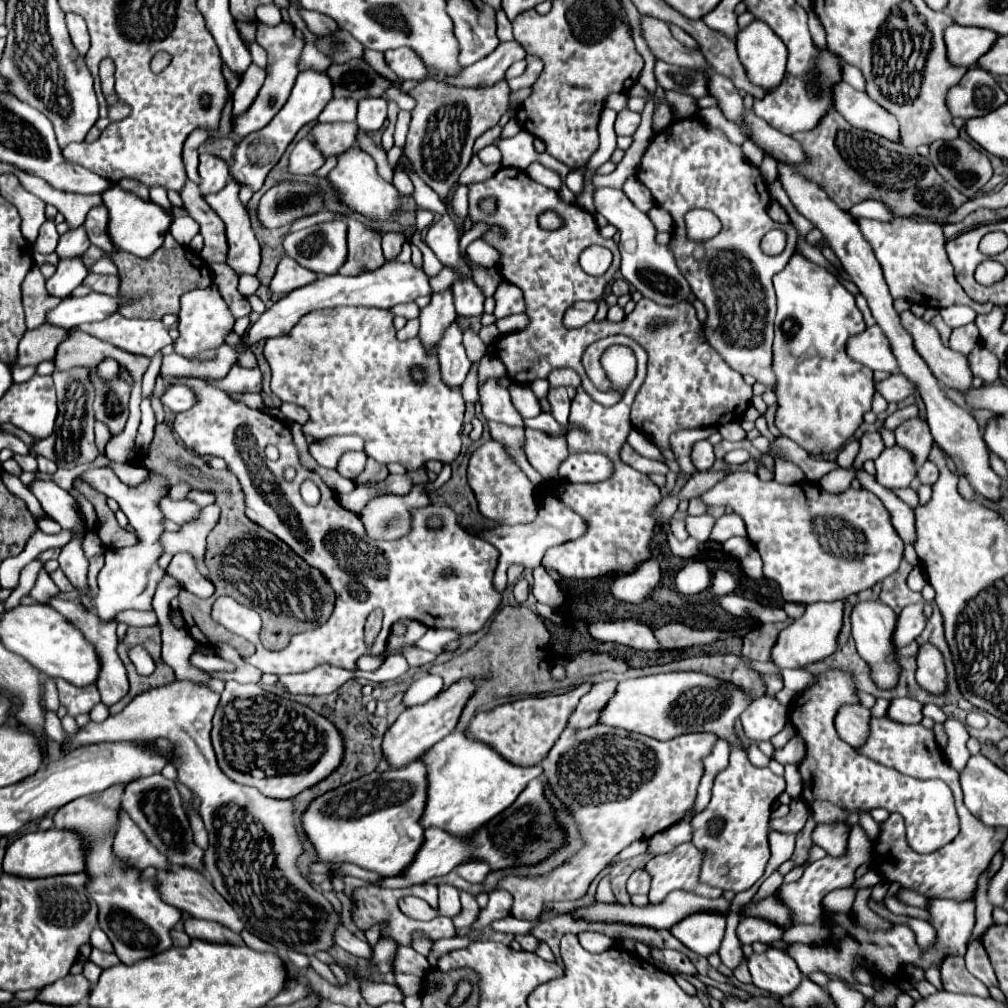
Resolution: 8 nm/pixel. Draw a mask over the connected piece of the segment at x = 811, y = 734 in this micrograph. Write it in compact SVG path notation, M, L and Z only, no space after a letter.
M831 668L815 676L815 684L807 686L801 696L789 706L789 722L807 746L807 754L799 764L803 778L801 798L811 808L817 824L845 822L845 814L871 812L873 808L885 808L899 812L905 818L907 842L917 852L933 852L943 848L959 834L959 816L955 812L953 794L943 780L915 780L897 770L885 770L875 760L855 752L835 732L835 714L851 702L859 702L857 686L851 672Z

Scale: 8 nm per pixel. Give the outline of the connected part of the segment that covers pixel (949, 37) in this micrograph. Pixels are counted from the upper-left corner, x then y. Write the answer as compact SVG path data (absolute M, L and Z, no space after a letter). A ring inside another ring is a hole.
M951 24L945 30L947 56L955 66L973 66L995 44L999 34L975 26Z

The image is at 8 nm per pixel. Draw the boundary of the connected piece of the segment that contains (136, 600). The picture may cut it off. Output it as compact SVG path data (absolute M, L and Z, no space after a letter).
M95 468L87 470L85 474L79 476L87 484L91 484L95 490L107 494L109 498L115 498L117 504L121 506L123 514L129 518L129 524L137 532L137 544L129 548L119 548L119 550L107 550L105 552L105 566L99 572L99 592L95 596L95 610L101 618L113 618L117 612L133 608L133 610L153 610L151 600L155 594L155 588L159 580L165 576L165 570L159 568L157 560L163 554L161 546L161 534L165 532L163 528L163 512L159 508L159 500L169 496L169 482L165 476L151 472L149 480L131 488L125 486L109 468Z

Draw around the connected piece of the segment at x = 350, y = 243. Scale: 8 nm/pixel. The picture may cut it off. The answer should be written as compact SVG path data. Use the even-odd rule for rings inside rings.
M347 220L347 262L339 268L341 276L357 276L361 272L377 270L385 264L381 252L381 236L361 222Z

